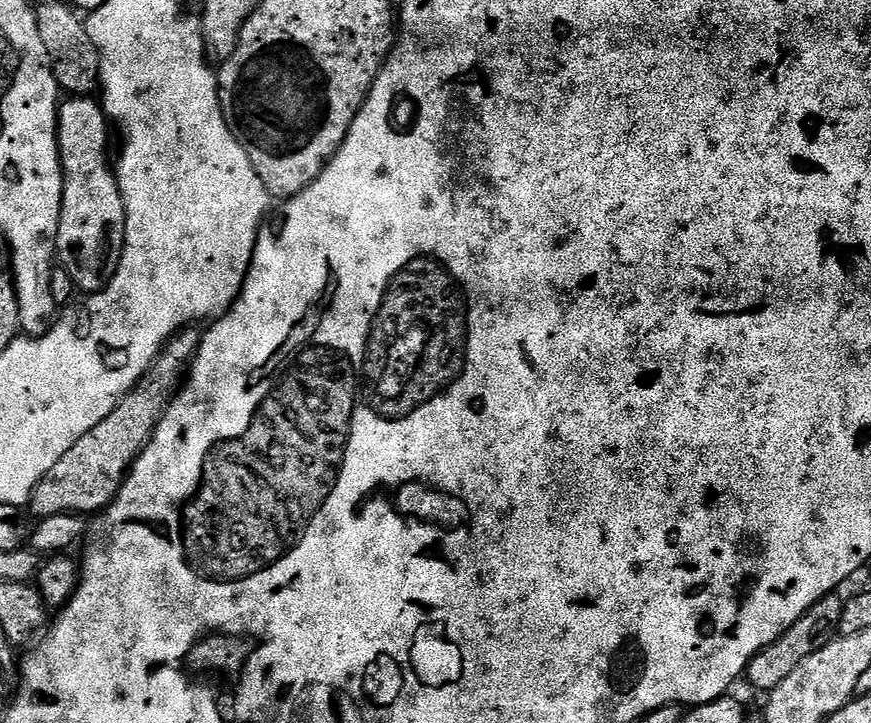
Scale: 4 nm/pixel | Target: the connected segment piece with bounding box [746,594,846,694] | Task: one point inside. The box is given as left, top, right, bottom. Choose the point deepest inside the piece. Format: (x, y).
(820, 624)

